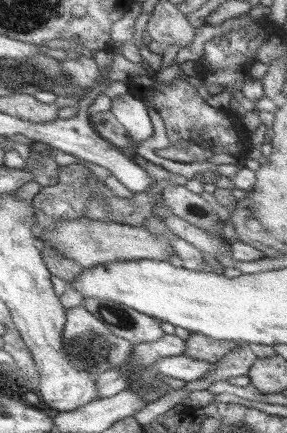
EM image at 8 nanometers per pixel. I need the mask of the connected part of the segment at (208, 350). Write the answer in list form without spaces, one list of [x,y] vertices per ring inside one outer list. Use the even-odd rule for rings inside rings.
[[[192,333],[185,340],[186,352],[183,355],[190,356],[195,360],[204,360],[205,362],[217,363],[224,356],[227,356],[232,350],[236,349],[238,343],[233,341],[220,341],[214,338]]]

